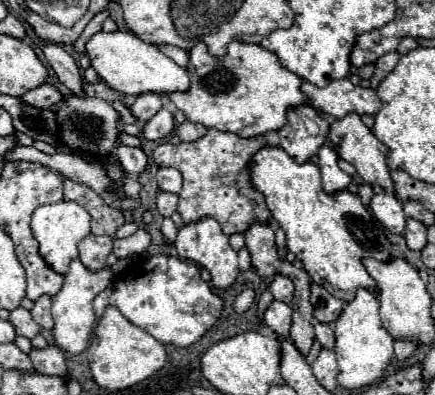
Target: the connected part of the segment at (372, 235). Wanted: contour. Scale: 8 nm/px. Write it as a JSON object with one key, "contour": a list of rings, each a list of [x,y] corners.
{"contour":[[[264,146],[250,160],[250,182],[264,194],[272,218],[286,232],[286,248],[304,262],[310,278],[332,296],[352,300],[356,290],[372,288],[374,280],[366,272],[362,258],[390,258],[390,242],[382,226],[364,208],[358,194],[340,190],[326,194],[320,184],[320,170],[314,162],[296,164],[280,146]]]}

